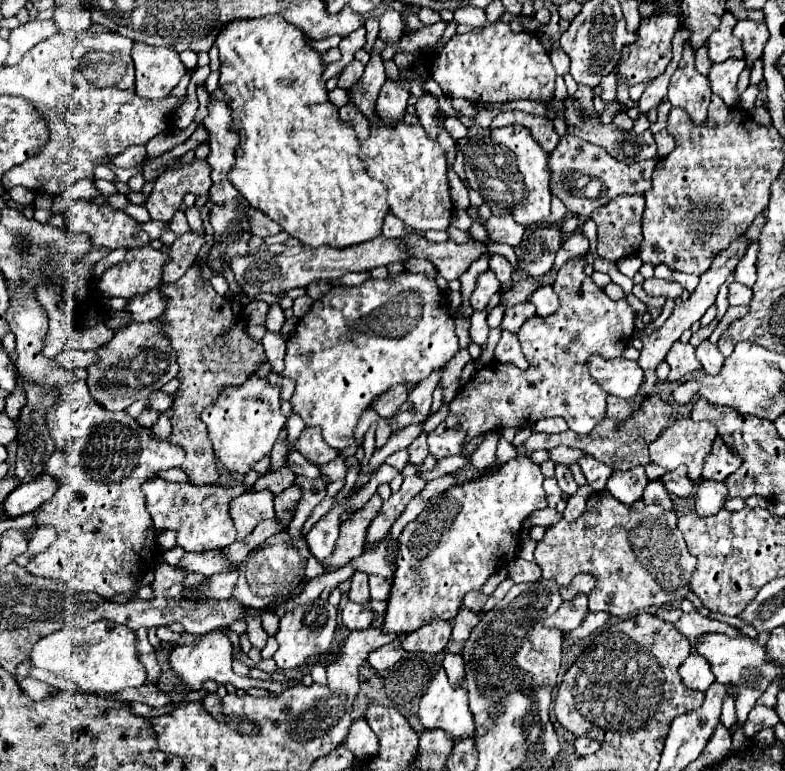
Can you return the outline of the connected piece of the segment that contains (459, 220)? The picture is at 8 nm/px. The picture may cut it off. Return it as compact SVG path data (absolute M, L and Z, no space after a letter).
M455 210L455 214L453 214L453 218L451 218L451 226L455 226L455 228L459 228L459 230L469 230L471 228L471 224L473 224L473 220L467 216L467 212L465 210Z

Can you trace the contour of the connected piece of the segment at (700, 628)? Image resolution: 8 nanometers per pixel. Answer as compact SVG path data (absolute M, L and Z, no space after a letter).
M687 612L681 614L681 618L675 622L675 628L685 634L689 640L695 640L695 636L701 636L703 632L719 632L719 634L727 634L727 636L737 636L741 634L737 628L719 622L719 620L711 620L711 618L703 618L699 612Z

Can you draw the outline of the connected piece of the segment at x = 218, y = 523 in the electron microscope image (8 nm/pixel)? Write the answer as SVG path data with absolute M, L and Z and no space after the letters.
M151 478L143 484L143 494L147 498L147 510L153 518L155 530L173 530L177 534L177 546L185 552L205 552L215 548L225 548L235 542L235 526L229 516L229 502L243 494L243 486L219 486L219 488L193 488L189 482L167 482L161 478Z

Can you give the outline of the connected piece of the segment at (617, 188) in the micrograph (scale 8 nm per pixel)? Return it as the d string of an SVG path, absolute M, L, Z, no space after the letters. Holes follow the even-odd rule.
M565 134L561 138L561 142L557 144L557 148L549 154L547 166L551 172L551 194L557 196L565 208L571 214L577 216L589 216L595 208L607 204L607 200L619 196L619 192L627 192L627 194L645 194L647 188L651 188L651 174L657 166L658 157L651 160L643 160L639 164L621 164L617 160L613 160L603 148L589 144L581 138L569 136ZM571 174L575 174L575 180L579 180L579 186L573 186L575 182L563 182L565 178L569 178Z

